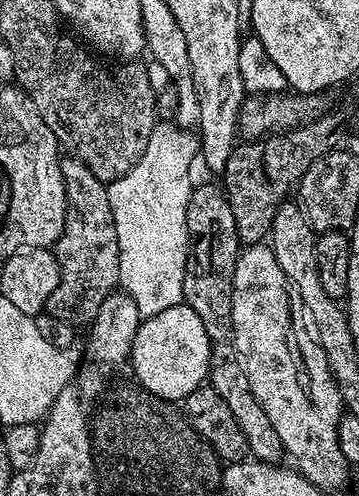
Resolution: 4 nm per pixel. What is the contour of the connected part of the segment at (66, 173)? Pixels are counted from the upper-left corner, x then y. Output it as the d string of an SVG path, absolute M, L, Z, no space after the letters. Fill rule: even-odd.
M66 155L61 158L62 178L66 181L66 222L60 239L54 242L52 252L58 260L60 279L58 286L50 293L45 312L51 313L56 319L64 319L72 326L86 327L93 321L100 311L100 303L108 299L108 295L115 292L119 284L118 268L118 240L116 239L116 223L112 215L112 207L108 199L108 188L92 171L88 171L86 164L79 157Z

